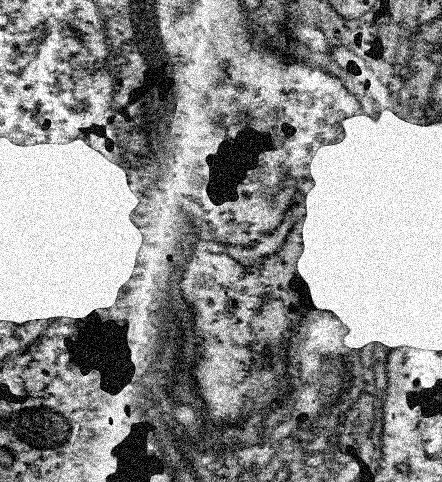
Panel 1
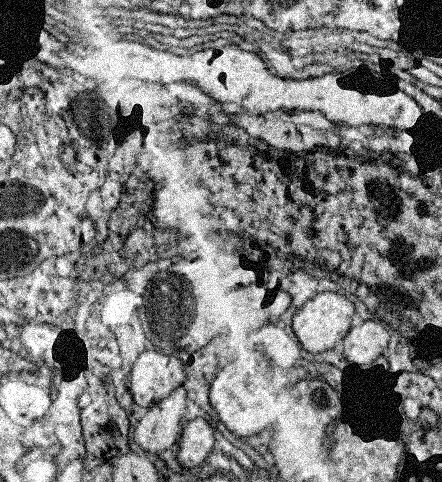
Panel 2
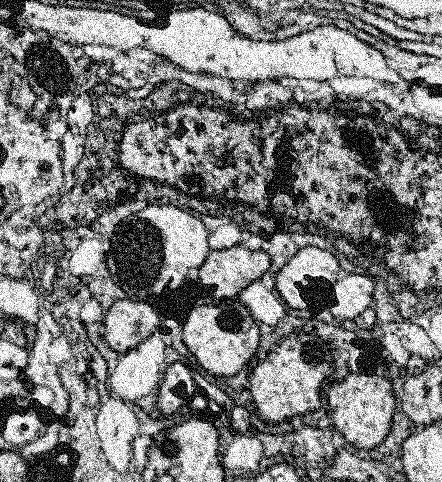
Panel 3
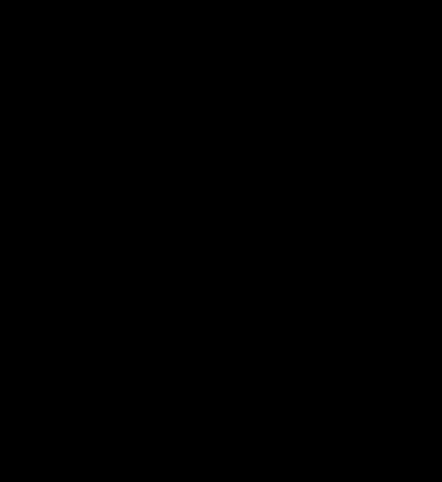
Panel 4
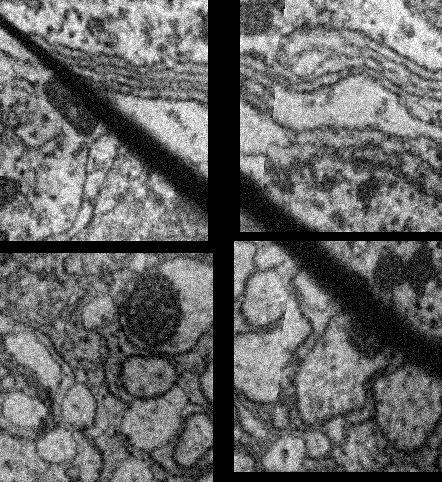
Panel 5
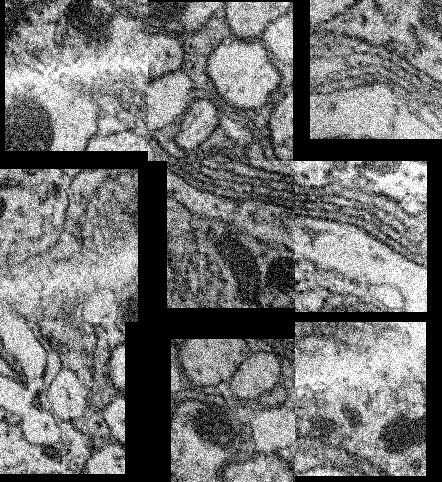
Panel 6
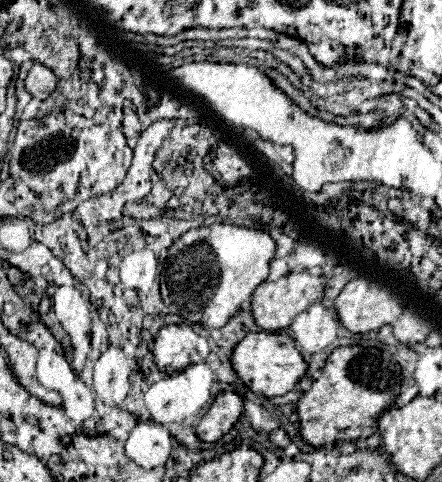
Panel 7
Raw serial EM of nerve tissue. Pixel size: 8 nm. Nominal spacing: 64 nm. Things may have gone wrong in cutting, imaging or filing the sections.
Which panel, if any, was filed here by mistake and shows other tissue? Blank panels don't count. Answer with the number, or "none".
1

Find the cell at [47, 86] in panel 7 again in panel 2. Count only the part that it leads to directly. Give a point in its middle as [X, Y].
[0, 142]

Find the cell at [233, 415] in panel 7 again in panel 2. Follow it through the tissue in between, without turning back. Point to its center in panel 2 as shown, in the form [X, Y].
[197, 441]

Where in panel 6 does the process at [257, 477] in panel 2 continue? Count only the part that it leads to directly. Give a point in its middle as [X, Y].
[255, 153]

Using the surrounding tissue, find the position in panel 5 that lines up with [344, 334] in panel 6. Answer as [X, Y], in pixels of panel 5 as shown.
[363, 160]

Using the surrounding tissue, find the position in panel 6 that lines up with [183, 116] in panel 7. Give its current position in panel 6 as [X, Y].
[106, 173]

